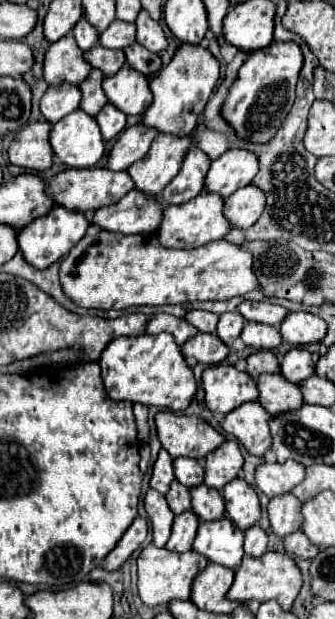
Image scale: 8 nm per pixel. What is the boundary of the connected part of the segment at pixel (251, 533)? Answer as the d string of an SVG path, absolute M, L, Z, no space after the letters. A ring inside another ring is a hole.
M253 525L245 531L245 555L249 557L259 557L267 551L267 535L259 525Z

